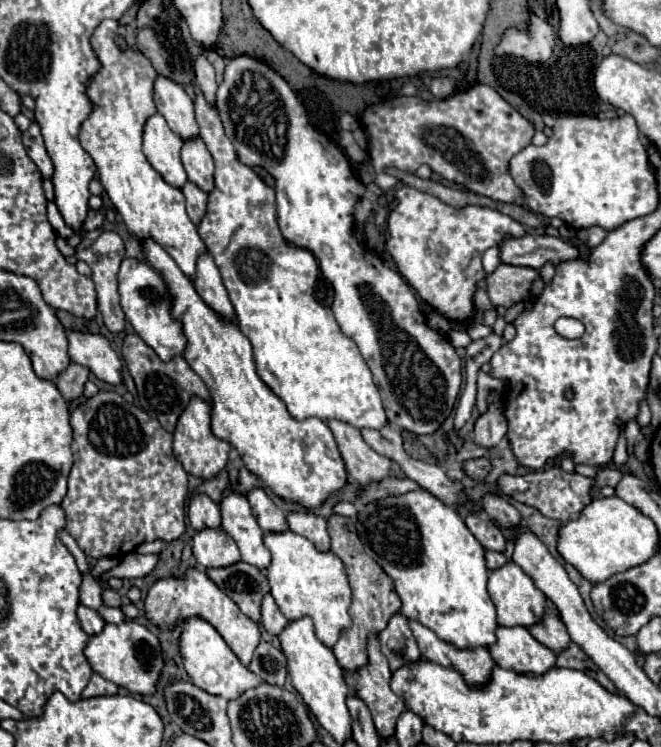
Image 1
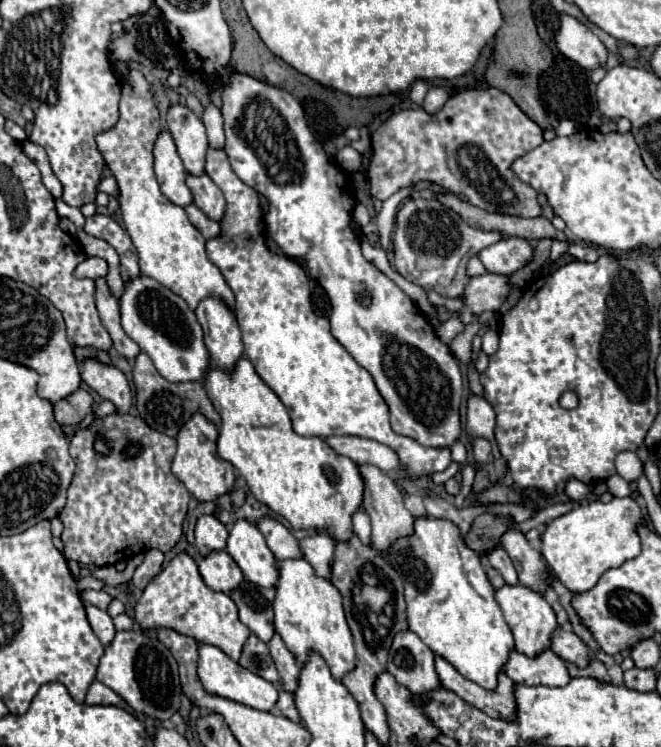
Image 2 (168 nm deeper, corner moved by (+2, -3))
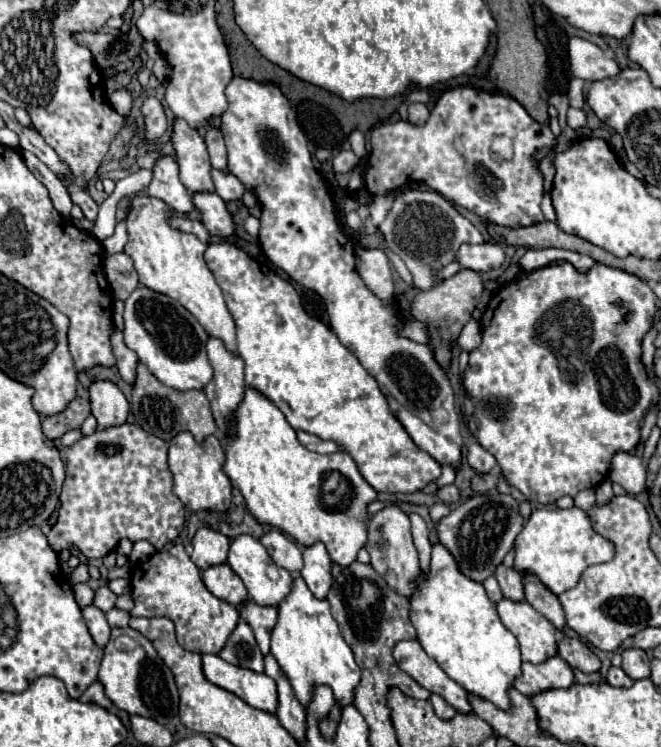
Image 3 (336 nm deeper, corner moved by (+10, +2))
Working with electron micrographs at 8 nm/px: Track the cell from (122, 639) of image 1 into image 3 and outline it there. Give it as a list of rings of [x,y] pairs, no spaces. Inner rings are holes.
[[[112,628],[112,638],[104,648],[104,658],[98,670],[98,682],[104,686],[106,696],[128,714],[138,714],[156,720],[158,724],[168,724],[178,714],[178,688],[174,676],[164,660],[158,656],[152,642],[132,628]],[[128,636],[134,648],[124,648],[120,638]]]

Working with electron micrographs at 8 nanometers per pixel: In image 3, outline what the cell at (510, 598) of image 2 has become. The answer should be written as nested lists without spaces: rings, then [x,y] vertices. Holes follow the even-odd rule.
[[[502,598],[496,608],[502,624],[518,638],[524,662],[540,664],[548,656],[556,654],[558,638],[554,626],[526,600],[514,602],[510,598]]]

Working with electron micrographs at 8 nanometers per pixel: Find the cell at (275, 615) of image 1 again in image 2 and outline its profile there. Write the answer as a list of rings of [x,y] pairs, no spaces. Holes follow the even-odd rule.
[[[274,635],[272,641],[268,643],[268,647],[270,647],[270,655],[274,659],[274,665],[278,669],[278,675],[280,675],[282,691],[294,695],[296,693],[296,685],[298,685],[298,677],[300,677],[300,667],[296,665],[294,655],[286,649],[284,641],[280,639],[280,635]]]

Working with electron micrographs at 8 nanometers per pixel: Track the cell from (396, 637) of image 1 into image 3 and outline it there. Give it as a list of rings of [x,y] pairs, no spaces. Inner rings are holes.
[[[400,640],[394,646],[394,660],[402,672],[406,672],[426,690],[442,696],[458,712],[472,712],[466,690],[444,674],[436,660],[424,652],[418,640]]]

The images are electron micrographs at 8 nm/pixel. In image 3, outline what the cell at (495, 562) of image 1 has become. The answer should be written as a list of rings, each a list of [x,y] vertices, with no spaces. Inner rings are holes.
[[[488,576],[482,584],[484,584],[484,588],[486,588],[486,592],[488,592],[488,598],[490,598],[492,602],[498,602],[498,600],[502,598],[500,586],[498,586],[498,582],[496,582],[496,578],[494,578],[494,576]]]

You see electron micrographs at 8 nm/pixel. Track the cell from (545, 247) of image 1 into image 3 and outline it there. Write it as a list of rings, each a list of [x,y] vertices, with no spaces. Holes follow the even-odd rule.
[[[482,242],[482,244],[462,244],[456,252],[456,260],[462,268],[470,268],[476,272],[488,272],[504,264],[506,252],[500,244]]]

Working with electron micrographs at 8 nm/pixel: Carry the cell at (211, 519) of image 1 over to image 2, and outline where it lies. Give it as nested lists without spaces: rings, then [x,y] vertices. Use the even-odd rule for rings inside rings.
[[[202,515],[196,523],[196,551],[200,557],[206,557],[212,551],[224,551],[228,529],[212,515]]]

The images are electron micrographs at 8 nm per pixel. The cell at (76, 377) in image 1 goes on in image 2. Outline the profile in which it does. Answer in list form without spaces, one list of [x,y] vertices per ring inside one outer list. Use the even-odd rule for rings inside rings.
[[[78,389],[70,397],[58,401],[54,405],[54,417],[60,425],[78,425],[88,413],[92,413],[94,399],[88,391]]]

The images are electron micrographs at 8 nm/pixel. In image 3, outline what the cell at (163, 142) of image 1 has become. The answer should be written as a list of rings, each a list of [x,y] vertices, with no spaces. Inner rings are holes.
[[[164,154],[156,160],[154,176],[152,176],[152,182],[146,192],[154,198],[164,200],[176,212],[190,214],[194,208],[188,190],[184,188],[184,184],[178,178],[178,164],[168,154]]]

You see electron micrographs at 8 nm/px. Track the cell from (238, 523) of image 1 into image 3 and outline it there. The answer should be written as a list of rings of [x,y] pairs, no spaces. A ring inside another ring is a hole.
[[[240,534],[230,540],[228,564],[240,576],[248,594],[258,604],[278,606],[292,588],[292,578],[274,582],[266,576],[266,566],[272,564],[272,558],[268,556],[266,548],[248,534]]]

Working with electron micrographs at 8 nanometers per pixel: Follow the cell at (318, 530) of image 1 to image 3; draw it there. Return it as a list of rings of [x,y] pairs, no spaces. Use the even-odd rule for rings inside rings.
[[[316,542],[312,546],[304,546],[304,568],[302,578],[306,586],[312,590],[316,598],[326,598],[330,586],[332,586],[332,574],[330,574],[330,556],[326,552],[326,546],[322,542]]]

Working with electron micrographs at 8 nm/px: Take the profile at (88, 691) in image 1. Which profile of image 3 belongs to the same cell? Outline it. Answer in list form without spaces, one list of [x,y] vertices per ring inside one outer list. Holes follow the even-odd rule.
[[[94,682],[78,700],[80,700],[80,702],[94,702],[94,704],[106,708],[106,710],[112,706],[112,700],[104,694],[104,688],[102,688],[100,682]]]

